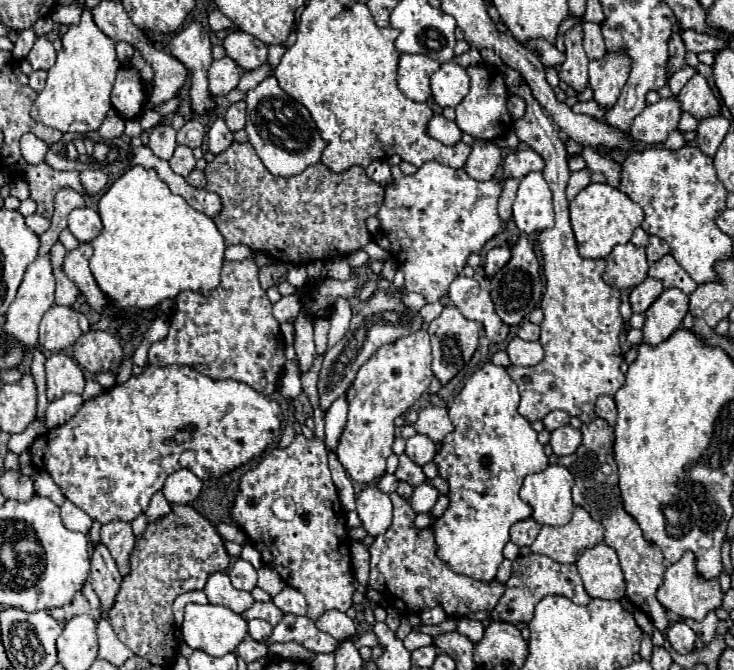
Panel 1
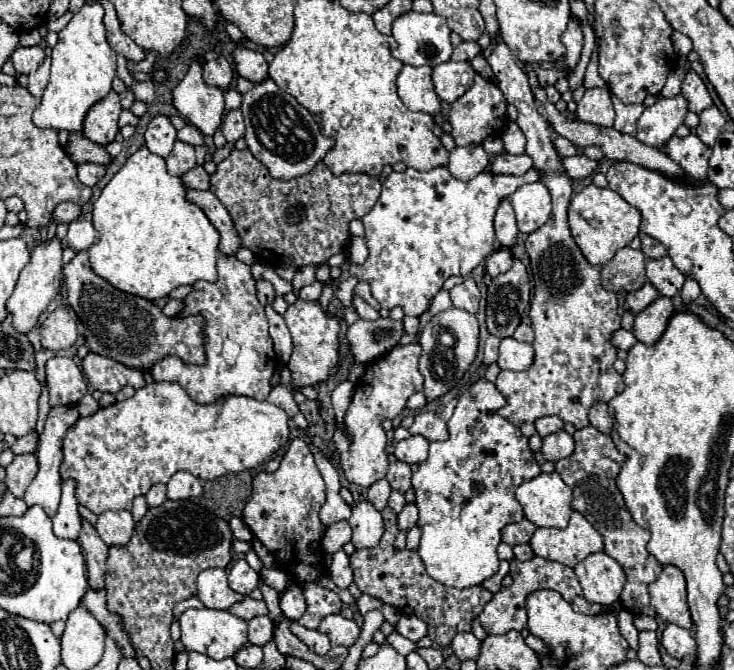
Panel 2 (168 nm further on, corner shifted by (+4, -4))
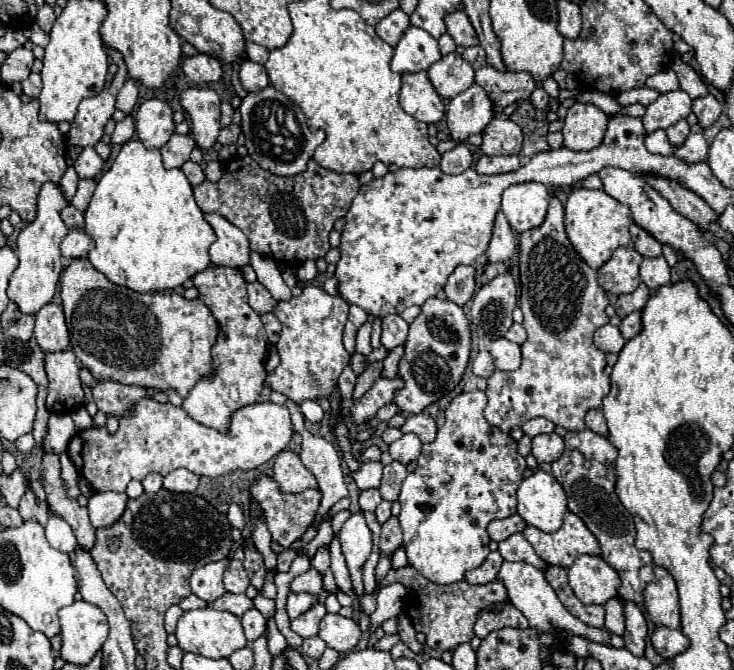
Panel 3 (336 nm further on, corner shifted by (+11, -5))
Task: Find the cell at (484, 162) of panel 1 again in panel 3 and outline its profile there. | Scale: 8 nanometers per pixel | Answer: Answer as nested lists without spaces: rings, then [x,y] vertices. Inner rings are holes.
[[[459,143],[459,145],[455,145],[453,149],[449,149],[441,155],[441,165],[439,167],[441,167],[443,173],[457,175],[457,173],[463,173],[465,169],[469,169],[471,161],[473,161],[471,151],[467,149],[467,145]]]

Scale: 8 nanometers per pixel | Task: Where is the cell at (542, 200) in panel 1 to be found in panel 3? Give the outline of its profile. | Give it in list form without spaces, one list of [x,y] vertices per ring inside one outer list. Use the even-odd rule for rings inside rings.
[[[519,183],[511,185],[503,193],[503,213],[507,215],[509,225],[523,233],[527,229],[539,227],[545,221],[549,205],[549,187],[543,183]]]

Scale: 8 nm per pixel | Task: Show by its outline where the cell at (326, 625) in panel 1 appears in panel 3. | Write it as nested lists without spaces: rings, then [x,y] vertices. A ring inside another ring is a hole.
[[[327,613],[321,621],[319,637],[327,643],[327,647],[331,647],[339,653],[347,653],[359,643],[361,629],[353,619],[347,619],[339,613],[337,615]]]

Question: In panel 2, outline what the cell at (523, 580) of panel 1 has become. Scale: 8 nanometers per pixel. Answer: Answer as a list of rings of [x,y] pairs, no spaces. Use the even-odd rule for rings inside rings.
[[[534,556],[532,560],[518,560],[514,558],[510,562],[510,578],[512,578],[512,584],[510,586],[504,586],[500,588],[494,598],[484,606],[484,610],[480,612],[480,622],[484,626],[484,630],[488,634],[504,634],[504,632],[510,632],[510,630],[522,630],[526,628],[526,598],[536,592],[536,590],[542,590],[542,588],[548,588],[548,590],[556,590],[560,592],[560,596],[580,614],[598,614],[602,608],[600,604],[588,604],[582,596],[582,588],[578,584],[578,578],[574,574],[572,568],[560,564],[560,562],[552,562],[552,560],[544,560],[544,558],[538,558]]]

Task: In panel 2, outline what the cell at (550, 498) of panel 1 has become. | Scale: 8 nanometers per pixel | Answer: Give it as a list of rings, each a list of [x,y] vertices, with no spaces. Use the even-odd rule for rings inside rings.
[[[540,474],[516,488],[516,500],[524,508],[524,516],[536,526],[566,528],[572,514],[572,492],[562,478],[552,474]]]

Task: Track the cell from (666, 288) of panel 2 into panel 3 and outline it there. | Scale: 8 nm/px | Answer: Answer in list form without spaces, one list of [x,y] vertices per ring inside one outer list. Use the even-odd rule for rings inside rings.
[[[645,257],[643,263],[641,263],[641,279],[643,283],[653,291],[657,289],[657,285],[667,285],[671,283],[669,279],[669,265],[665,261],[665,257]]]

